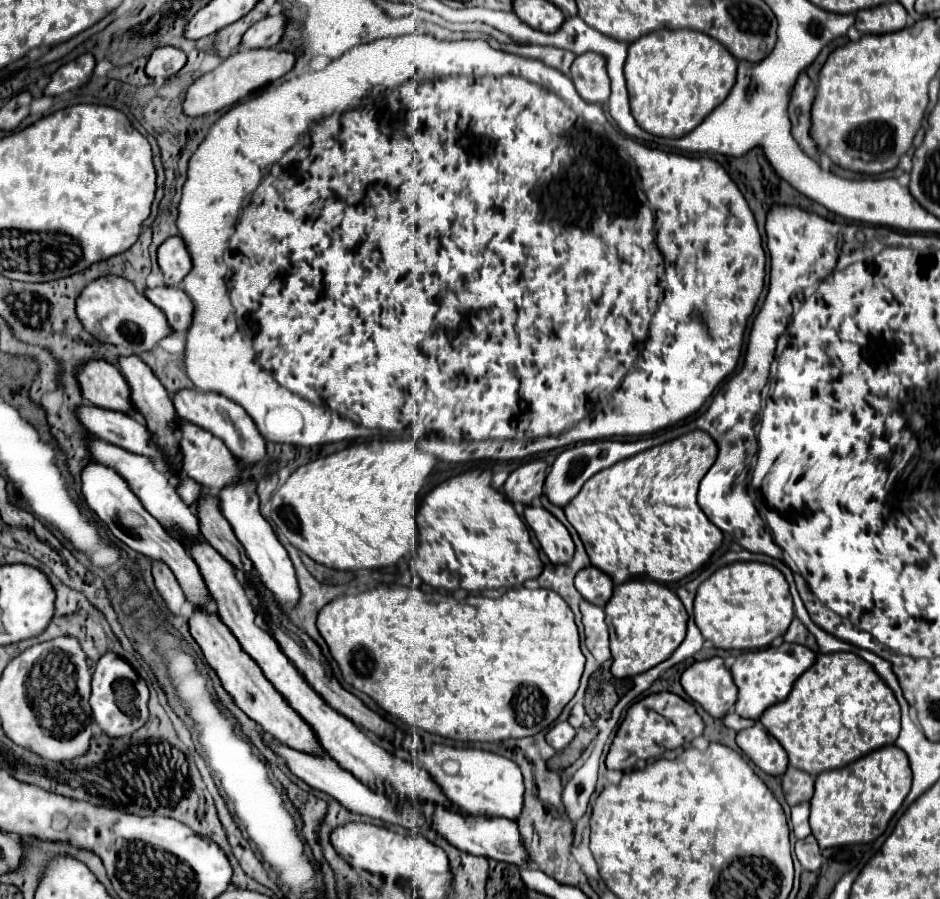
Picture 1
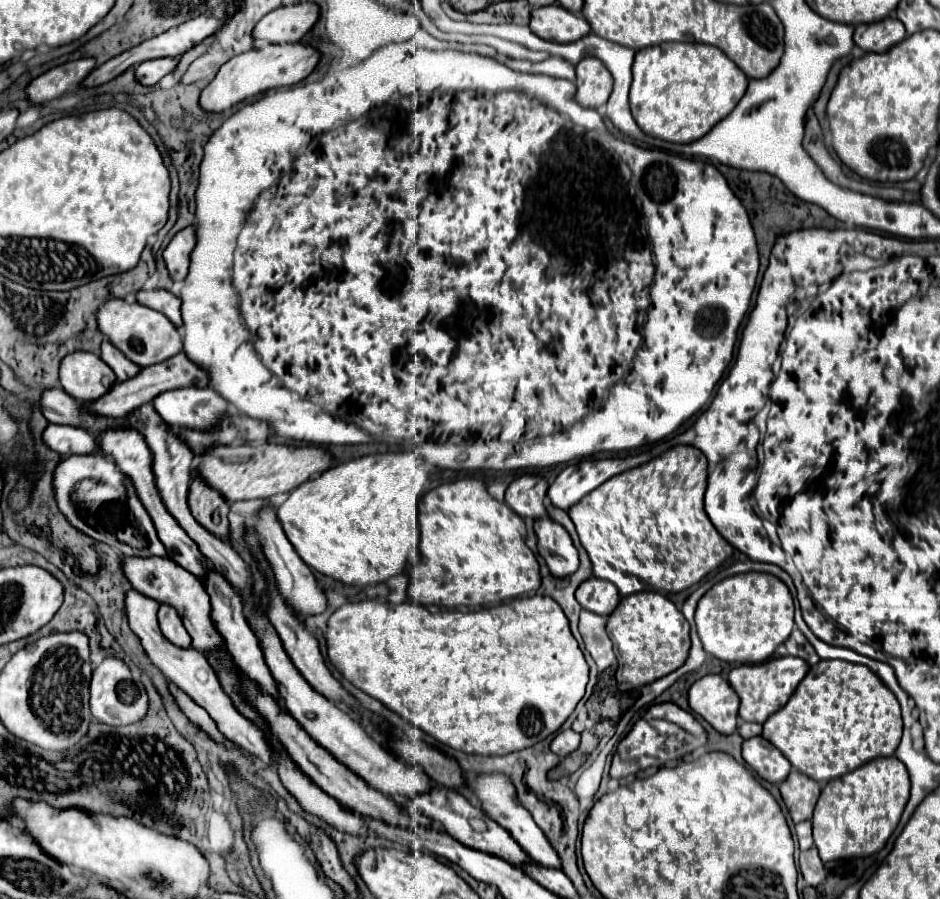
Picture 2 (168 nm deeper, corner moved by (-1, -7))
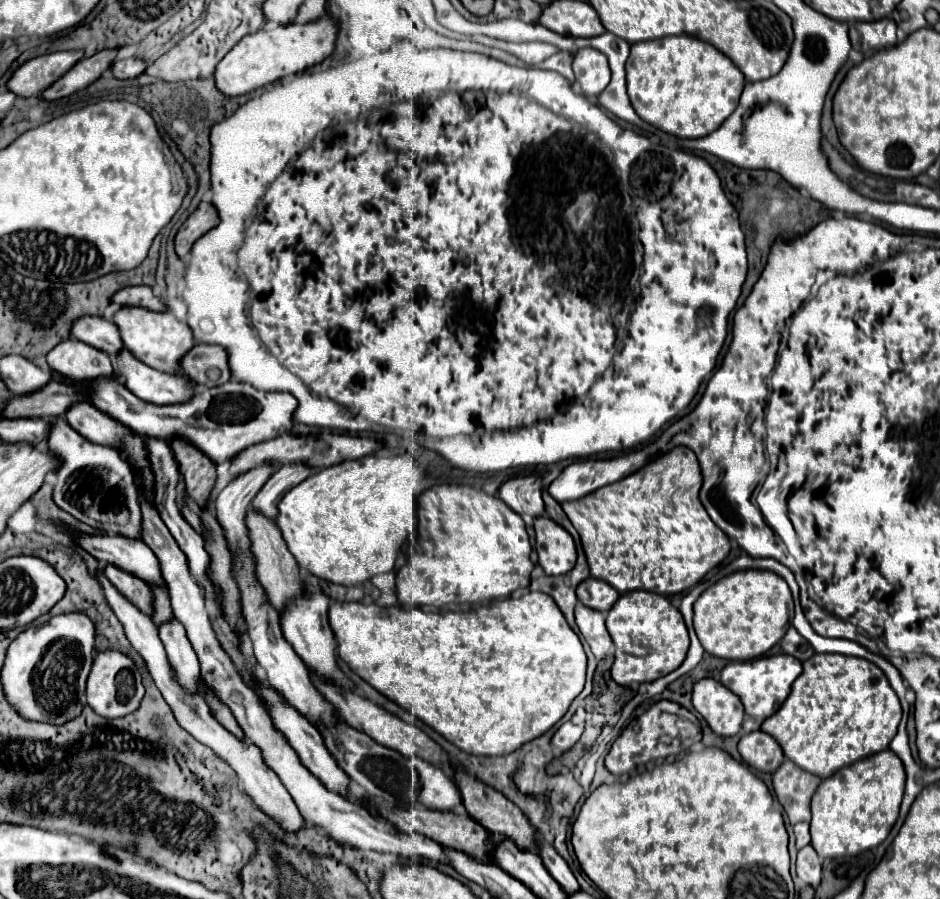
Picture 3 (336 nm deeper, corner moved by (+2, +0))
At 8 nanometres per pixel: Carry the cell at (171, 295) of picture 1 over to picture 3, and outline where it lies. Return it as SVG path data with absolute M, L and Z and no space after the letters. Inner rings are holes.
M126 286L112 296L112 302L118 306L140 306L146 310L164 310L164 304L152 294L150 286Z

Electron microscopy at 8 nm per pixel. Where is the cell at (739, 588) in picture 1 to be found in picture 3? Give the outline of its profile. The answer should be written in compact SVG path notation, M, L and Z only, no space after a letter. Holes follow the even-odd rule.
M740 570L734 572L716 584L712 584L708 590L704 590L704 596L696 600L694 604L694 630L700 638L706 652L718 658L726 660L752 660L766 654L784 634L792 618L792 594L784 578L780 578L774 572L768 570Z

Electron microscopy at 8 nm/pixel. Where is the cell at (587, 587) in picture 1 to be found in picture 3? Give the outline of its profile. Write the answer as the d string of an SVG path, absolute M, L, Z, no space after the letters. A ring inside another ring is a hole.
M588 578L588 580L580 582L580 586L576 588L576 596L584 606L594 608L598 612L608 612L620 594L604 580Z

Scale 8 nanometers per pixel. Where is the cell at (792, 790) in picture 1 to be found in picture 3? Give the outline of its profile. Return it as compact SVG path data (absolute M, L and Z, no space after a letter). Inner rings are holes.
M784 760L784 764L772 774L774 794L782 804L790 824L810 822L810 798L818 784L818 776L798 768L792 760Z

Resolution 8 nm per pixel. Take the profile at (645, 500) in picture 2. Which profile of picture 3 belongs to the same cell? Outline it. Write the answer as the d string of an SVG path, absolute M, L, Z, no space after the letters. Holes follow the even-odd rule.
M676 446L670 452L648 462L636 474L630 474L624 480L600 488L580 500L564 502L562 508L580 534L590 574L612 584L620 594L646 590L670 596L696 586L704 578L704 574L718 566L730 552L728 536L712 522L702 502L698 500L700 486L702 472L696 454L692 454L684 446Z

